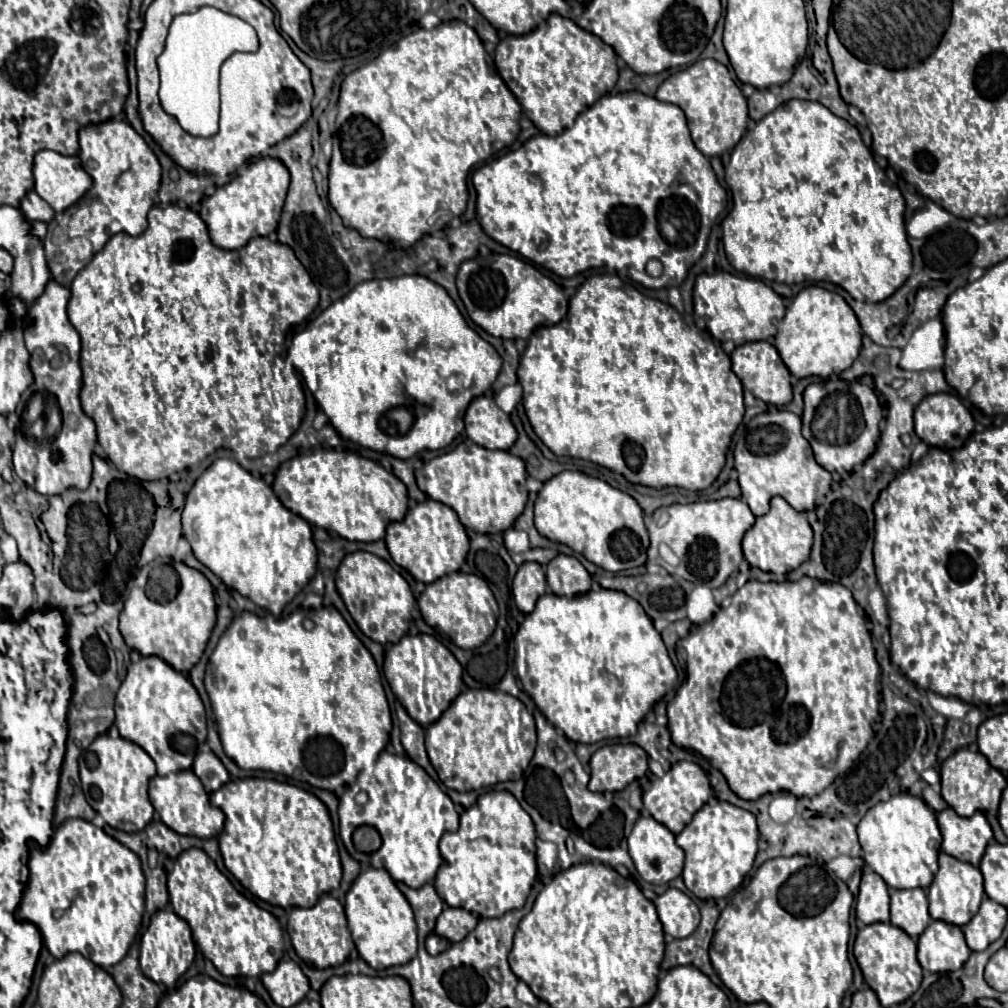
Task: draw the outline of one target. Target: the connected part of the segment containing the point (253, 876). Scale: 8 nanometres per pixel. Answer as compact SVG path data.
M246 778L230 781L222 786L210 796L210 802L226 816L219 842L224 866L228 866L232 876L256 898L282 908L310 908L322 894L328 894L340 886L342 864L332 820L326 806L314 794L276 780Z

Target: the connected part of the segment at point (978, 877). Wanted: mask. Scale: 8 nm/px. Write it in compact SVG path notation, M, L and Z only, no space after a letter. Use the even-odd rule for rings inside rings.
M940 854L940 868L934 876L934 882L928 888L928 902L930 902L930 916L932 920L942 920L950 922L956 926L964 926L970 922L970 918L978 912L982 896L984 896L984 886L982 886L982 874L976 866L970 866L968 862L960 862L954 856Z

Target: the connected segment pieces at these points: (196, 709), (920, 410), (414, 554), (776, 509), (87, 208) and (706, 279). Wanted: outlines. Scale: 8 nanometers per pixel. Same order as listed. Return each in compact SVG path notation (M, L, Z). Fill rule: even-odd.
M158 656L140 658L138 662L128 666L128 674L116 694L116 726L124 740L138 744L150 754L150 758L156 762L156 770L160 776L188 770L194 762L198 748L206 742L206 712L196 688L182 672L176 672Z
M930 394L918 404L918 408L914 412L914 430L916 430L918 438L922 442L926 442L928 446L938 446L940 450L956 450L972 434L974 420L958 396L954 396L954 394Z
M426 500L412 506L402 522L392 522L386 528L386 546L392 560L408 570L416 580L430 584L444 574L458 572L468 554L468 534L460 524L456 512L436 500Z
M780 496L772 498L770 512L756 518L754 526L744 534L744 542L742 542L744 558L748 560L748 564L764 572L774 572L774 574L788 574L796 570L802 562L808 560L810 548L812 548L812 528L806 516L794 510Z
M118 118L80 130L80 160L84 170L92 176L94 186L80 202L54 216L44 238L50 278L66 288L70 288L74 276L90 262L90 258L76 258L76 244L72 242L78 238L88 240L92 254L96 254L118 232L130 236L142 234L148 226L146 214L156 204L162 172L158 158L144 138L136 134L126 120Z
M728 272L700 274L694 284L693 304L695 314L706 322L706 328L718 342L732 340L736 346L772 338L778 320L786 313L784 299L763 280Z

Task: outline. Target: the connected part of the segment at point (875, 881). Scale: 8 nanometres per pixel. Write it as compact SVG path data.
M868 866L862 868L862 882L860 882L860 894L856 898L856 916L864 924L876 924L876 922L888 922L890 920L890 896L888 886L870 870Z

